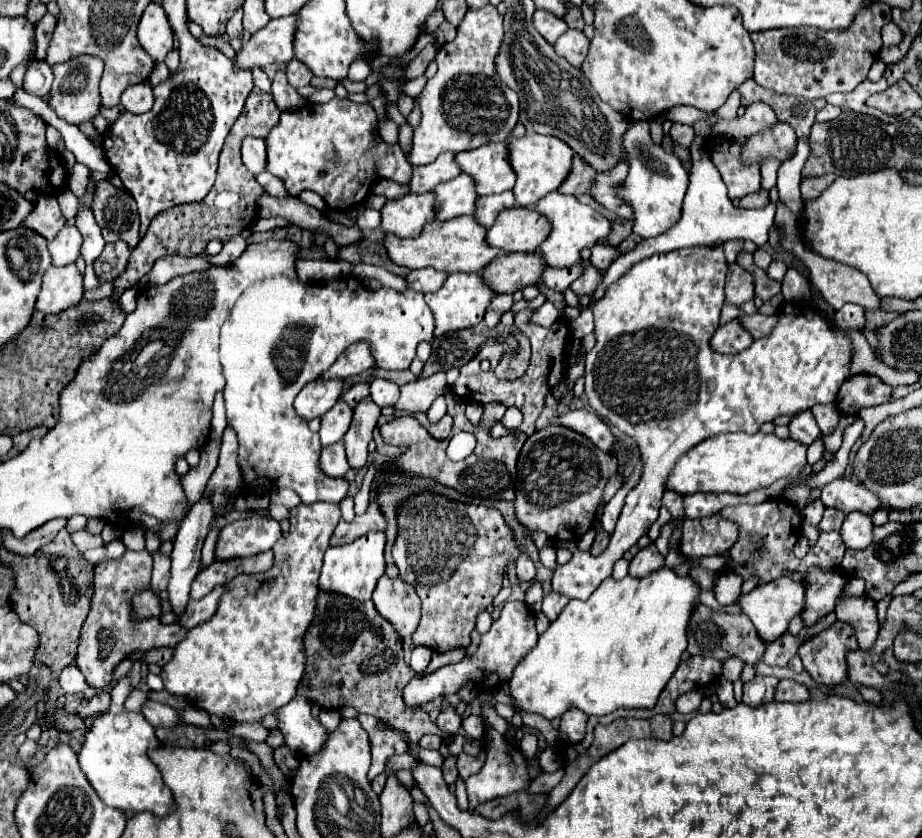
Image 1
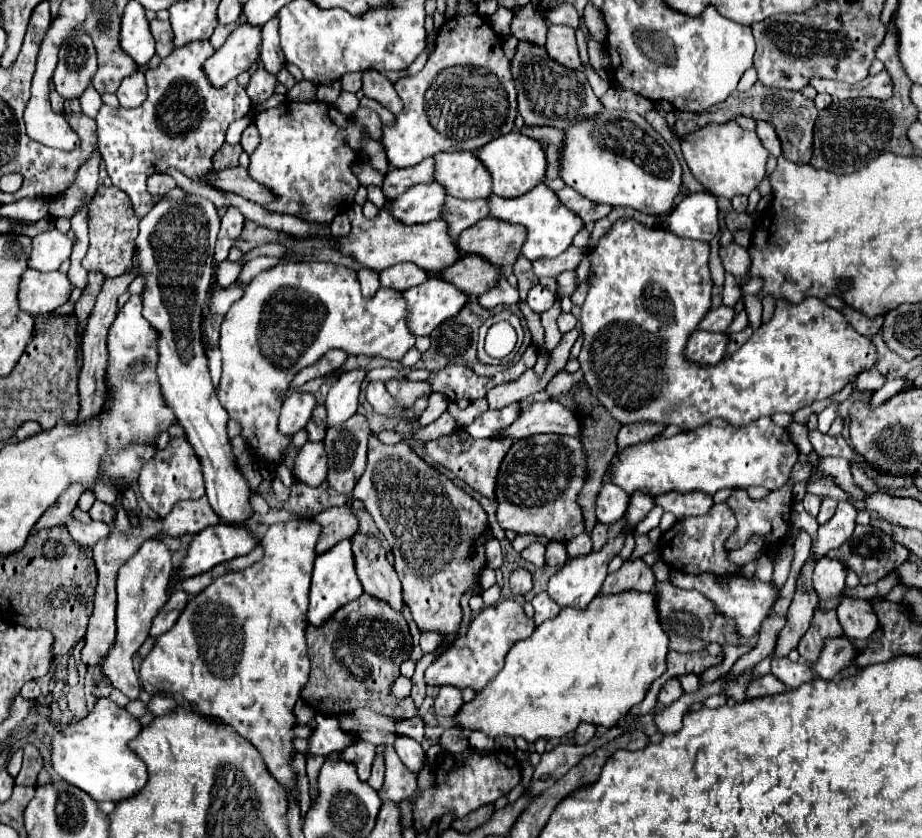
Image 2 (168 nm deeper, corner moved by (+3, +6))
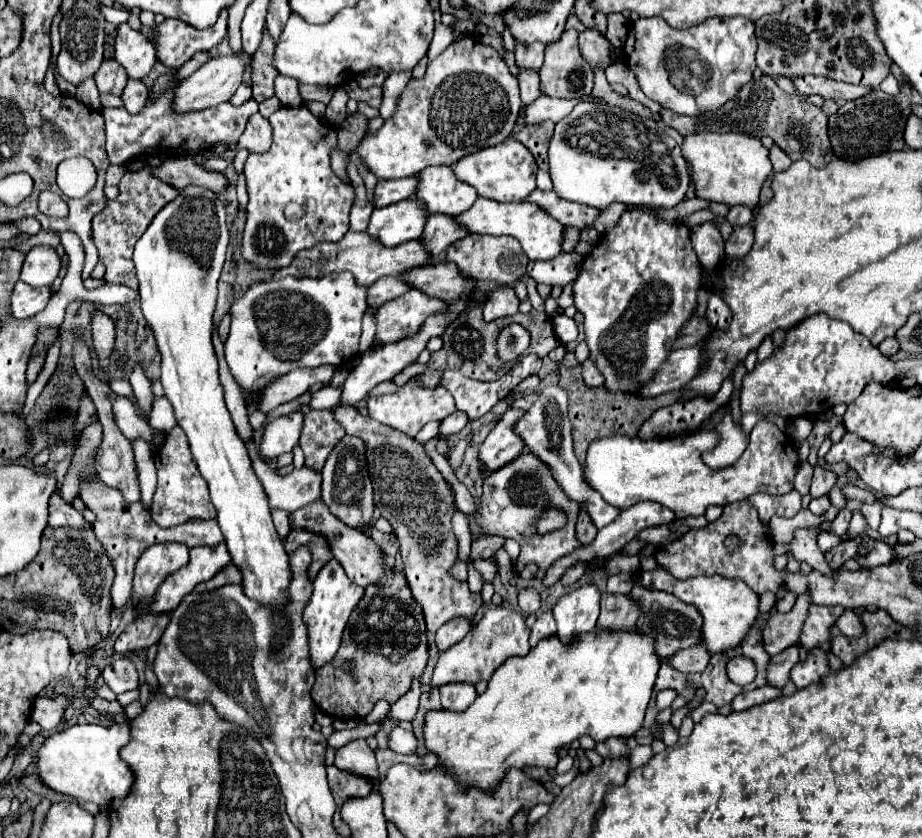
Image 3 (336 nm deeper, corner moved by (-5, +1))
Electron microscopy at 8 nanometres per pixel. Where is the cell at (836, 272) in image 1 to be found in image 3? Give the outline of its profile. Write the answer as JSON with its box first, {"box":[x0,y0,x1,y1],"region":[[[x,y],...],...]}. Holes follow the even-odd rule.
{"box":[770,146,792,172],"region":[[[772,146],[770,150],[770,160],[772,160],[772,166],[774,166],[774,172],[784,172],[790,168],[792,160],[778,148],[778,146]]]}

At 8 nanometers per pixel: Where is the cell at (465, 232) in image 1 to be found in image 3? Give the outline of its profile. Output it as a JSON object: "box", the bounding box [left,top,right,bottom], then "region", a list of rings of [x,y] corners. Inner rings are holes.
{"box":[280,230,430,286],"region":[[[348,230],[346,236],[340,242],[320,242],[312,250],[300,250],[292,264],[282,268],[280,276],[296,276],[296,278],[318,278],[320,274],[332,274],[332,272],[352,272],[356,284],[360,286],[372,286],[382,276],[400,276],[416,266],[428,264],[430,258],[422,246],[422,242],[412,240],[408,244],[400,244],[400,248],[384,248],[380,242],[372,240],[368,232],[352,232]]]}

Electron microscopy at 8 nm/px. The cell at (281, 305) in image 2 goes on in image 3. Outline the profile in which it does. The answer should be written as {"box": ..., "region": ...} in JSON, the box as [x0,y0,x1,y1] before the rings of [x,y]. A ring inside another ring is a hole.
{"box":[224,272,366,398],"region":[[[334,272],[324,278],[280,278],[272,282],[252,284],[230,306],[230,334],[224,342],[224,358],[232,376],[246,398],[254,398],[276,376],[282,376],[294,368],[318,368],[324,364],[342,366],[358,352],[362,316],[366,312],[366,288],[352,280],[350,272]]]}

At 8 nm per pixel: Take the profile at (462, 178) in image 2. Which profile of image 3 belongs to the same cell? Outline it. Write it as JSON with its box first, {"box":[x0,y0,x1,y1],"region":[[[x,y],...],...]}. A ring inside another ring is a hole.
{"box":[416,166,476,216],"region":[[[432,166],[418,172],[416,194],[428,214],[456,216],[466,212],[476,202],[476,192],[472,186],[456,180],[450,166]]]}

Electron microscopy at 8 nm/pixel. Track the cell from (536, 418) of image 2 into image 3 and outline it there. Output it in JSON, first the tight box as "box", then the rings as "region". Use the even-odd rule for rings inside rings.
{"box":[478,408,524,474],"region":[[[510,408],[502,420],[496,424],[496,428],[488,434],[488,438],[480,444],[478,450],[478,460],[480,460],[480,470],[482,474],[494,472],[508,462],[512,462],[516,456],[520,456],[524,442],[512,432],[512,424],[516,418],[520,418],[524,410],[520,408]]]}

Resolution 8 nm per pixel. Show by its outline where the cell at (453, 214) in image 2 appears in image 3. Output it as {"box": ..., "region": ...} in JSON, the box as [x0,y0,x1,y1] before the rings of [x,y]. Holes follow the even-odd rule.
{"box":[420,214,468,260],"region":[[[434,214],[428,216],[424,232],[420,236],[420,242],[424,244],[426,252],[430,254],[430,258],[440,260],[444,250],[454,242],[468,236],[468,232],[464,228],[458,228],[458,224],[454,222],[452,216],[442,216],[442,214]]]}

